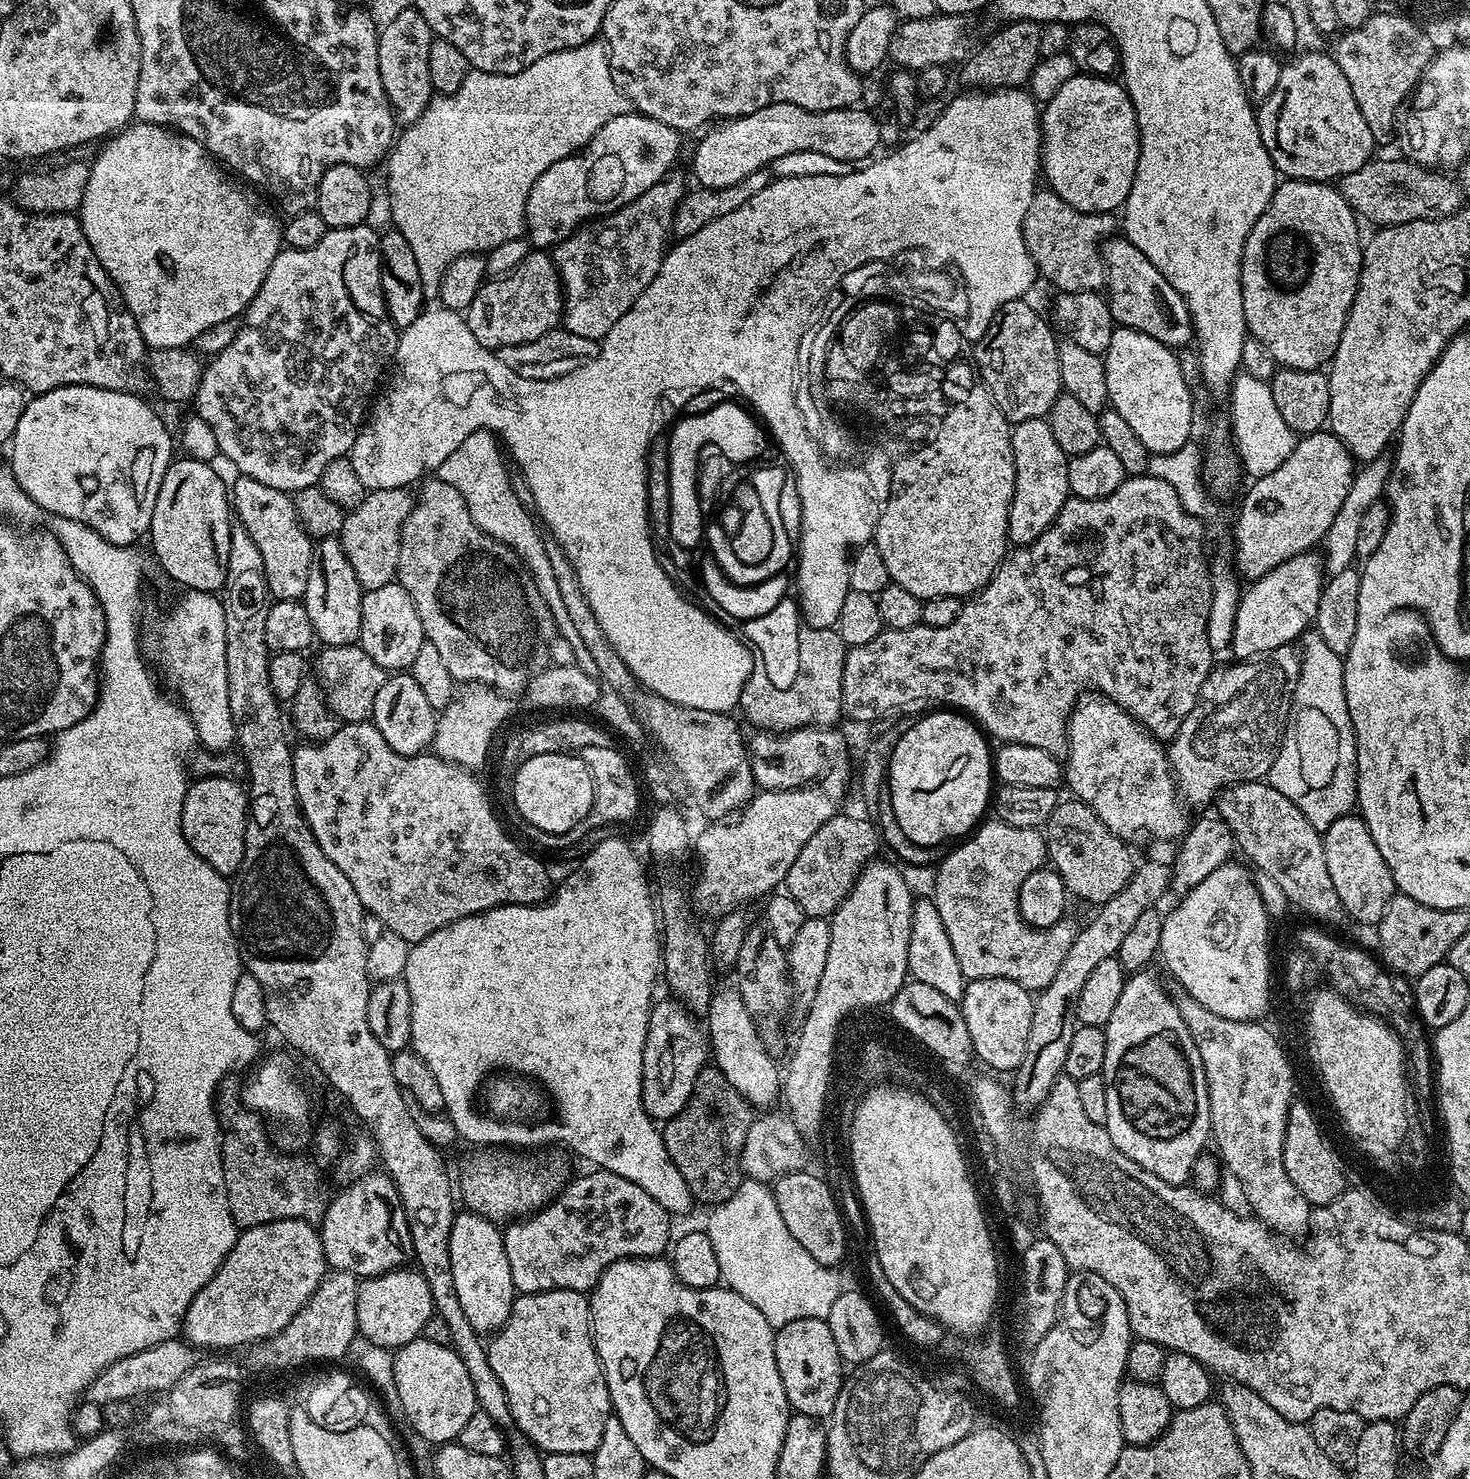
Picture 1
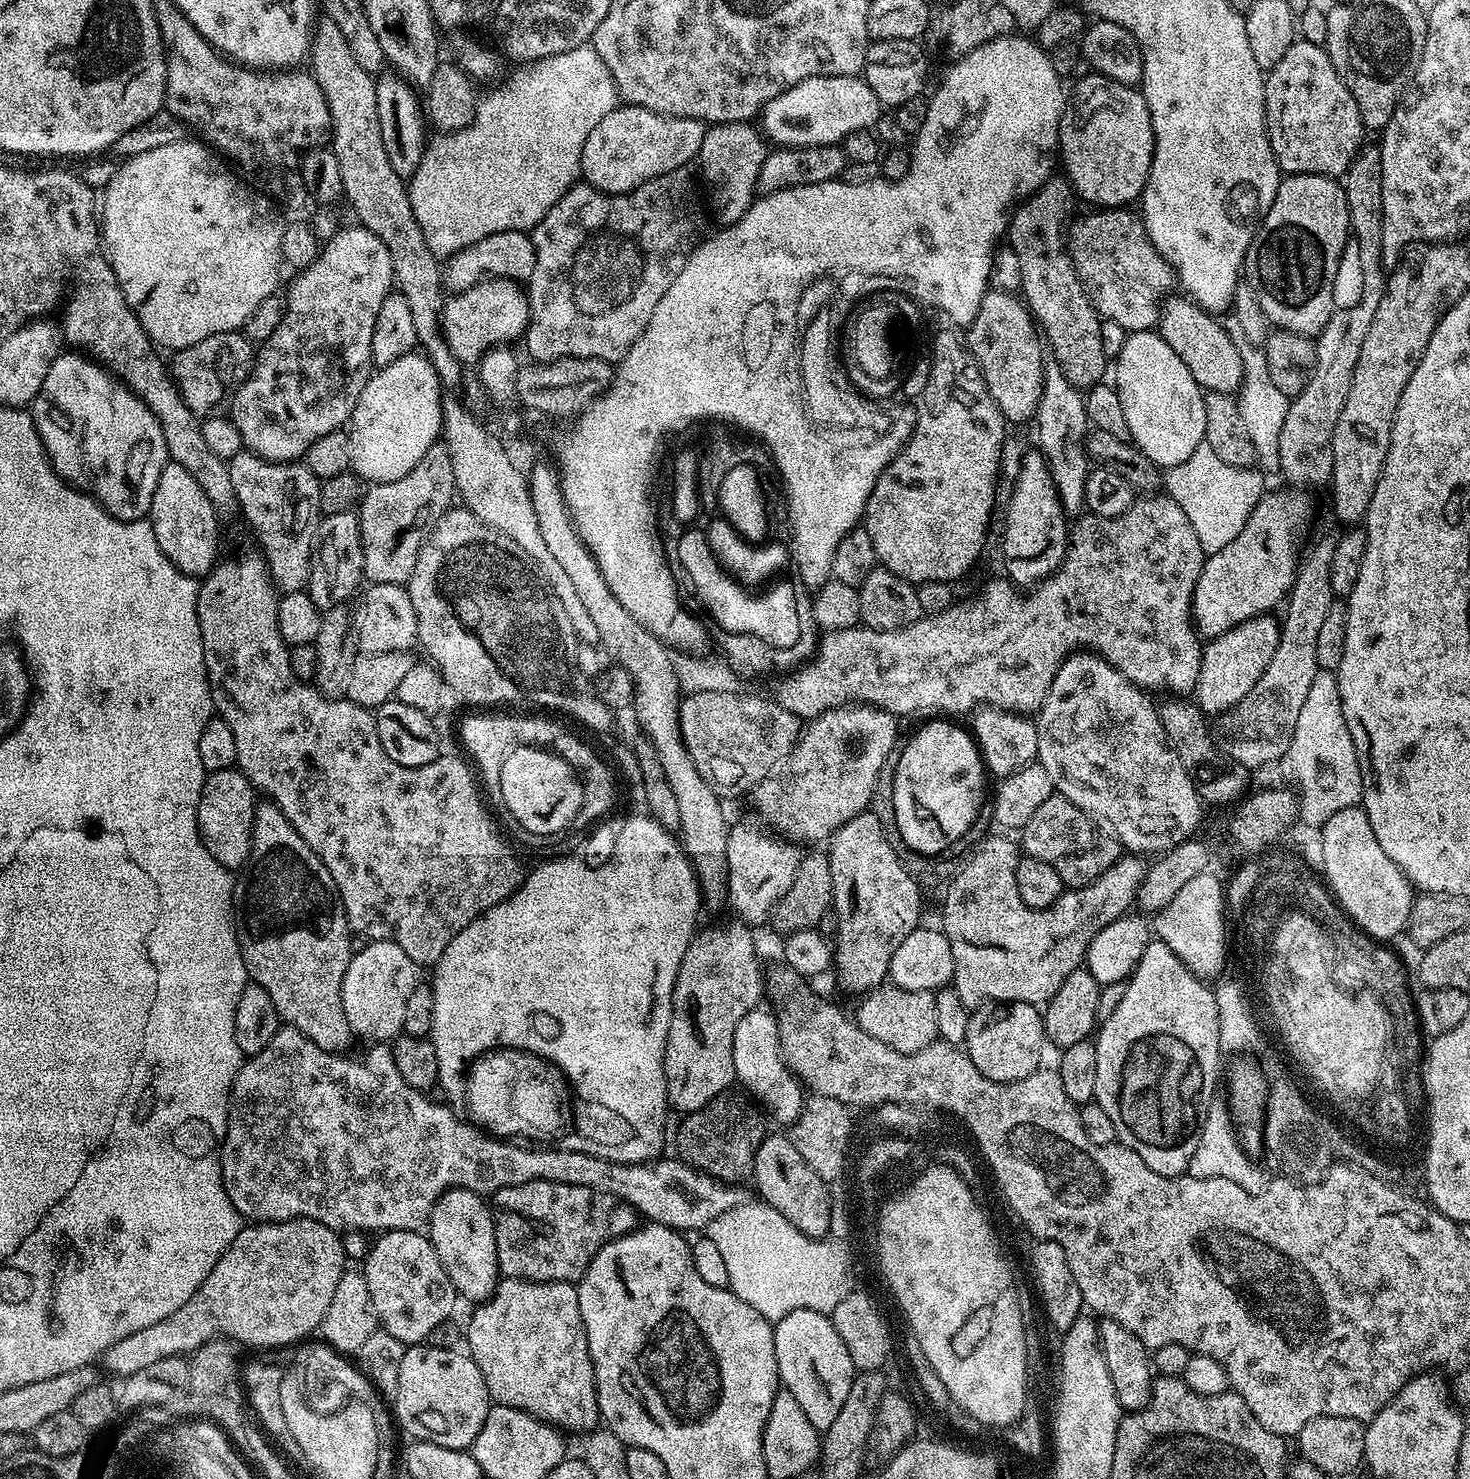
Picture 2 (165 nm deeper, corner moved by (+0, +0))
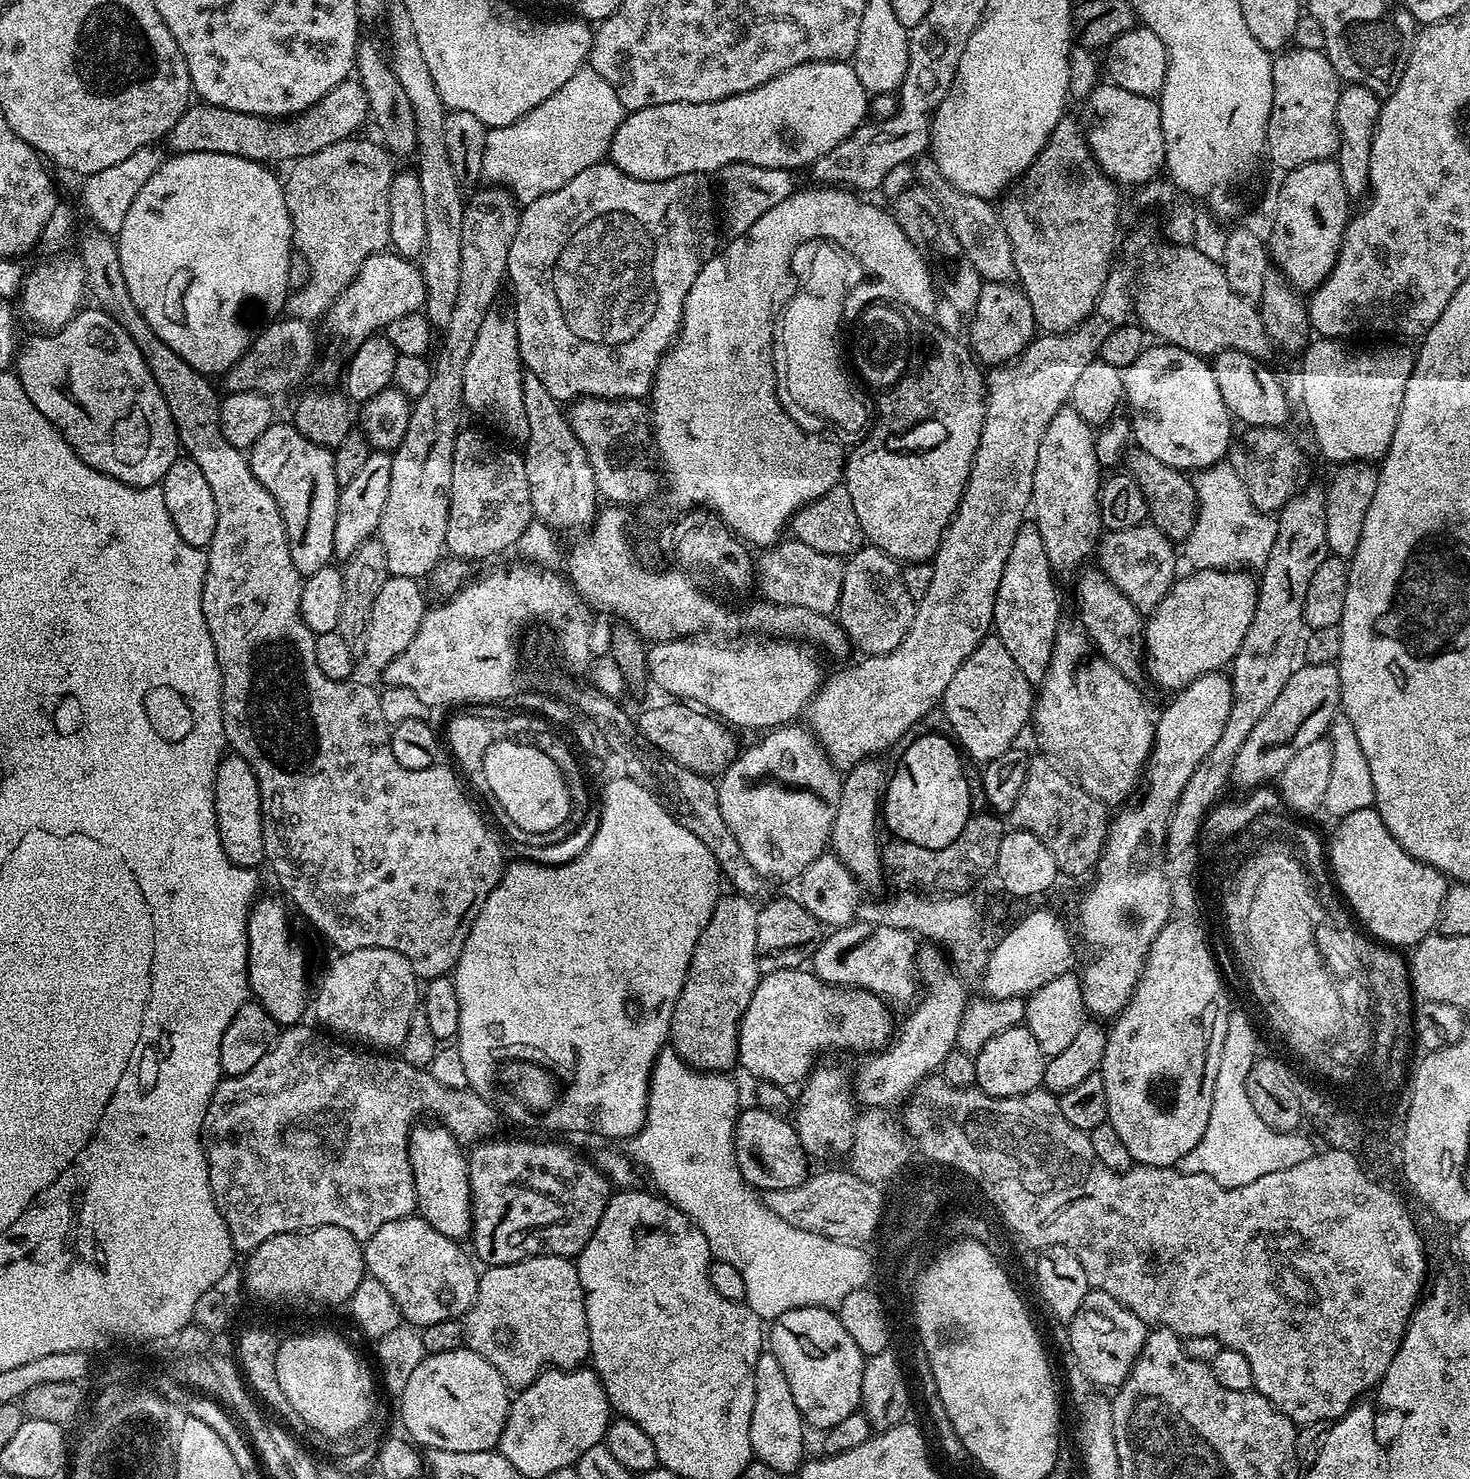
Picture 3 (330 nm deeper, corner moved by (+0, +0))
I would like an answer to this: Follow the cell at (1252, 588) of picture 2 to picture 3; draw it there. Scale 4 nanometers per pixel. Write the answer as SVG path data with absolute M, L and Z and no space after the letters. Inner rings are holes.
M1201 568L1191 573L1193 576L1181 575L1179 579L1173 583L1171 590L1166 594L1166 598L1162 598L1162 602L1156 607L1155 612L1147 617L1144 625L1144 650L1146 653L1146 672L1152 680L1160 688L1169 688L1169 693L1175 694L1180 689L1190 686L1190 682L1194 682L1198 678L1202 678L1211 672L1219 672L1227 669L1231 665L1232 660L1238 654L1238 650L1242 646L1242 638L1246 638L1246 630L1250 630L1250 622L1254 618L1254 606L1256 605L1256 594L1258 591L1258 580L1251 571L1248 570L1206 570Z

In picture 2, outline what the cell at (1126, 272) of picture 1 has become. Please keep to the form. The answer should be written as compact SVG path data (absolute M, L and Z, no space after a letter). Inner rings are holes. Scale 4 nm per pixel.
M1169 295L1163 301L1158 321L1160 337L1174 354L1178 354L1178 358L1182 358L1182 362L1186 362L1186 370L1194 374L1194 382L1198 382L1204 392L1239 393L1244 371L1238 346L1230 342L1230 334L1213 313L1204 311L1191 298L1176 295Z

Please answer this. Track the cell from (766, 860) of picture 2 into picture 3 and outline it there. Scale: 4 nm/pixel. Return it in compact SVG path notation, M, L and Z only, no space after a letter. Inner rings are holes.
M781 726L765 731L763 735L761 735L764 737L762 737L757 744L750 745L745 752L743 749L743 751L737 755L736 759L724 769L718 780L718 804L721 806L722 817L725 819L726 826L730 828L730 832L734 836L735 841L738 842L742 854L746 858L746 862L750 862L750 866L754 866L756 873L765 881L795 881L806 870L806 866L810 866L810 862L814 862L820 856L825 855L832 838L832 823L836 817L836 807L840 801L841 773L829 762L827 754L824 752L824 749L820 747L820 744L816 741L816 737L812 735L811 731L804 726L801 726L801 728L796 727L797 726Z

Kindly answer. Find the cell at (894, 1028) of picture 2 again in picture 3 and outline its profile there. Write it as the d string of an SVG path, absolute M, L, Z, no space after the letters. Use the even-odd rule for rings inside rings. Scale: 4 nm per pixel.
M803 967L765 972L740 1019L739 1067L765 1084L799 1085L827 1048L849 1048L863 1054L883 1049L894 1036L892 1012L887 1007L892 1009L882 996L825 984Z

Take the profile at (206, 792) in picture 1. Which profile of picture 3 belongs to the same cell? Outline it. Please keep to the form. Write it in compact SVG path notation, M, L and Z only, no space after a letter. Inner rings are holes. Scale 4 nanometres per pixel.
M228 754L221 759L214 782L214 810L218 822L218 834L222 838L222 850L226 850L226 858L230 858L230 862L234 862L243 868L259 869L259 864L265 863L260 783L254 774L254 770L250 770L250 766L241 756Z

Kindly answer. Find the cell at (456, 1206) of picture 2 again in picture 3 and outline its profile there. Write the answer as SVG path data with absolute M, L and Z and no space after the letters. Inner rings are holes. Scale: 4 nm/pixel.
M420 1122L408 1135L408 1157L414 1174L416 1212L438 1234L464 1242L472 1234L472 1191L468 1173L468 1156L452 1131L439 1122Z

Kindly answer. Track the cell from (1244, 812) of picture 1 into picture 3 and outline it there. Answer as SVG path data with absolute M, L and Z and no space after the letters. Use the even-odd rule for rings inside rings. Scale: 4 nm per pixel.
M1099 567L1090 568L1079 573L1080 581L1076 584L1078 623L1098 655L1106 658L1106 662L1110 662L1110 666L1114 666L1114 670L1118 670L1118 674L1122 674L1131 684L1139 685L1140 679L1146 676L1145 617L1126 598L1126 594L1114 586L1114 582L1107 580Z

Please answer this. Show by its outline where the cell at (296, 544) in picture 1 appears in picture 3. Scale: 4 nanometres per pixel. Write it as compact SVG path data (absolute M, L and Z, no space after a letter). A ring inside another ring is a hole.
M273 422L247 453L254 478L278 502L286 526L290 562L294 562L301 577L318 574L318 570L329 567L334 560L334 524L342 486L334 478L332 453L333 449L310 442L291 422Z

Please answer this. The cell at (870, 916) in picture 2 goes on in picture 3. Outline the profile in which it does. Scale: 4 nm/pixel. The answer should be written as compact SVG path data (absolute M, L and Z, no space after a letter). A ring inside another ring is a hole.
M876 758L861 760L843 777L830 841L831 851L848 867L850 874L864 890L876 888L886 880L884 865L880 859L881 845L876 844L878 809L886 791L886 768L884 772L878 761Z

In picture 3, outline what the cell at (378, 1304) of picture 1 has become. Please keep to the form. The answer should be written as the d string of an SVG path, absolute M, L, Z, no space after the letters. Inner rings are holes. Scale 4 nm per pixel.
M418 1214L378 1226L363 1245L367 1275L378 1278L386 1286L401 1317L417 1329L463 1317L476 1301L478 1268L473 1257L467 1251L464 1253L457 1241L438 1234Z

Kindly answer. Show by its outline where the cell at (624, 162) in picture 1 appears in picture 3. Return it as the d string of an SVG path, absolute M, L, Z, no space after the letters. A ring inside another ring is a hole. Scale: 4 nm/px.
M823 60L794 66L749 92L734 94L718 102L666 102L629 111L612 135L607 159L630 178L665 180L691 172L719 173L732 163L748 163L764 168L807 169L822 154L830 154L868 116L870 93L858 82L851 63Z

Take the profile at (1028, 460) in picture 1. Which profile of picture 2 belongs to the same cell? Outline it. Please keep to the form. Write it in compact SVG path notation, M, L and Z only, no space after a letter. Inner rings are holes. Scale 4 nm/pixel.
M1039 450L1025 451L1016 479L1011 481L1008 509L1004 512L1004 568L1017 586L1035 586L1052 575L1064 561L1070 524L1057 498L1048 464Z

